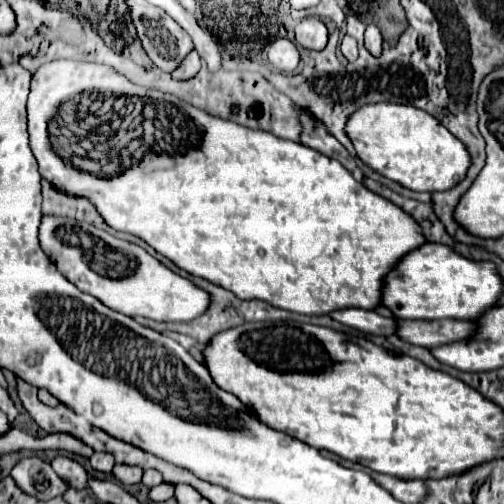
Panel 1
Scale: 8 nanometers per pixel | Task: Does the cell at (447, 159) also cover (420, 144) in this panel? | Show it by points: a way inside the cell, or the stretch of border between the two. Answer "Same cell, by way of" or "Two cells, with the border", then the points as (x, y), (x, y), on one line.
Same cell, by way of (433, 155)

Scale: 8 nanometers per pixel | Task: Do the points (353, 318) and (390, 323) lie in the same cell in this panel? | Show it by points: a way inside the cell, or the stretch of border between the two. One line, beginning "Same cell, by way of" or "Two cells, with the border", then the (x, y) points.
Same cell, by way of (371, 326)

